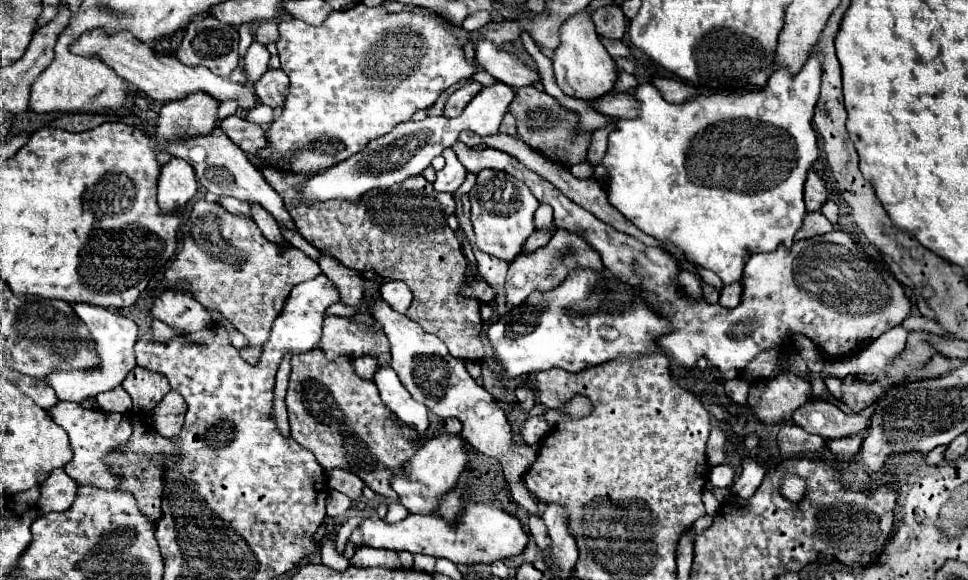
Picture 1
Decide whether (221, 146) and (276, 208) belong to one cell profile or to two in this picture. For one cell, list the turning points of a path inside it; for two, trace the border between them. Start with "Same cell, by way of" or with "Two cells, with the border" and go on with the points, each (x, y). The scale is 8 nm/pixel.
Same cell, by way of (247, 182)

